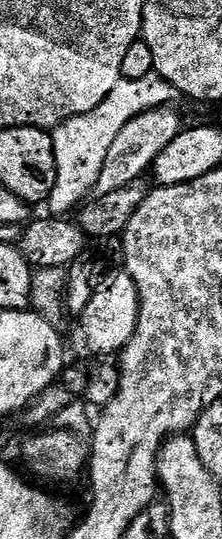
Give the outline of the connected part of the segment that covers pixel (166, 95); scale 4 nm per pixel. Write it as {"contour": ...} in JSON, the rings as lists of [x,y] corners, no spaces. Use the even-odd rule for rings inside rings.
{"contour":[[[148,72],[139,80],[118,81],[116,88],[107,96],[107,100],[103,100],[103,104],[99,104],[99,108],[83,116],[69,118],[56,127],[51,137],[57,175],[47,199],[48,213],[65,216],[74,211],[96,187],[99,172],[103,172],[103,164],[107,160],[107,151],[111,149],[111,144],[115,144],[115,136],[119,136],[119,132],[123,132],[123,128],[127,128],[135,116],[146,114],[148,110],[172,107],[173,101],[178,101],[178,98],[177,89],[170,82],[155,72]]]}

